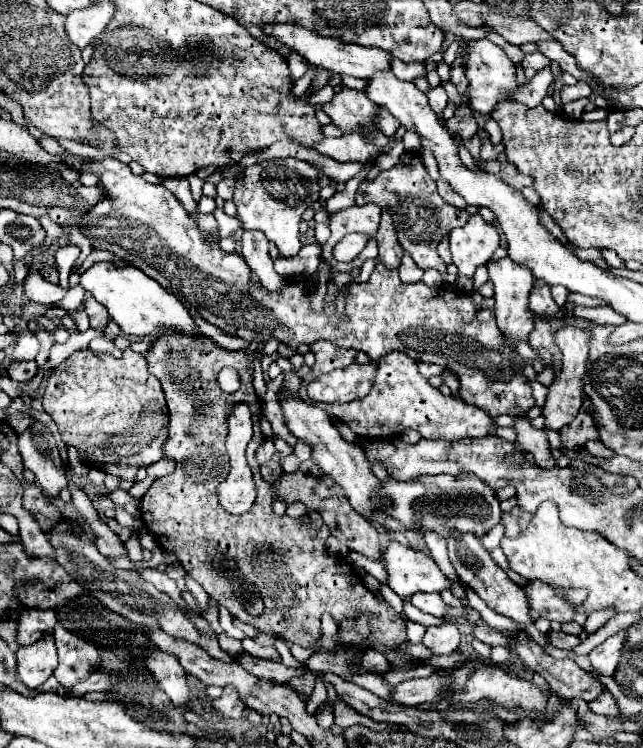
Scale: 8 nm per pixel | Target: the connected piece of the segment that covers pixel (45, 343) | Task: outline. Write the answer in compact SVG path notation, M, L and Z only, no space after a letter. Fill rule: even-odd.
M45 330L37 331L35 333L35 336L37 339L39 339L40 342L40 350L36 357L36 361L37 363L43 363L43 361L47 361L48 355L50 355L51 348L55 343L55 339L51 333Z

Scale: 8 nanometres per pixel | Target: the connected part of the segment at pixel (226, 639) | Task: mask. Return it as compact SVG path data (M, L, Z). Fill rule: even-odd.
M221 634L217 636L219 645L232 660L238 660L242 654L244 654L244 648L242 648L242 644L240 644L240 640L234 640L234 638L230 638L230 636L226 636L226 634Z

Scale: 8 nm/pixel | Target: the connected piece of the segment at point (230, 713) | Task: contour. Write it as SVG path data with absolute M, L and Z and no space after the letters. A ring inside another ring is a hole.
M224 692L220 698L212 700L212 708L228 718L240 718L246 706L242 704L238 692Z

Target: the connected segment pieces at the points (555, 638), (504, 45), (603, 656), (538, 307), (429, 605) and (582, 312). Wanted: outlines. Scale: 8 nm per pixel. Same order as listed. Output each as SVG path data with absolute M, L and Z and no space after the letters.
M552 632L550 640L552 640L554 648L562 648L562 650L572 650L582 642L580 636L570 636L570 634L564 634L564 632Z
M490 32L488 34L488 40L492 40L496 46L500 46L504 52L506 52L506 56L510 58L510 62L512 64L520 64L522 60L524 60L524 52L522 52L522 48L520 46L514 46L514 44L510 44L510 42L506 42L502 36L498 36L496 32Z
M618 630L606 642L602 642L600 646L596 646L588 654L594 670L600 672L600 674L612 676L616 672L616 668L618 668L618 660L620 660L624 644L626 644L626 630Z
M544 286L540 290L532 290L532 294L530 294L530 310L536 316L544 316L544 318L554 320L554 322L562 322L562 318L564 318L560 306L552 300L548 286Z
M414 594L410 598L410 602L420 608L422 612L428 612L428 614L434 614L434 616L446 616L446 604L442 600L440 594Z
M576 306L574 308L574 316L590 320L590 322L596 322L596 324L614 324L614 326L620 326L620 324L626 322L626 318L618 316L618 312L614 312L614 308L610 308L610 306L600 306L600 308Z

